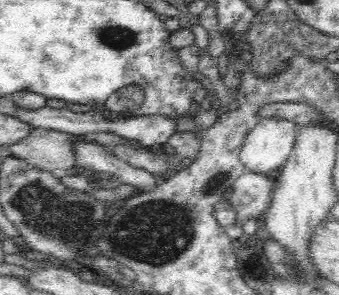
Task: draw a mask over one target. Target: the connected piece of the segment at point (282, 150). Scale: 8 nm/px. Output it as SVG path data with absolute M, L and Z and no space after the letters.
M269 118L258 121L246 134L239 162L244 171L268 174L280 170L292 152L296 138L296 123L288 119Z

